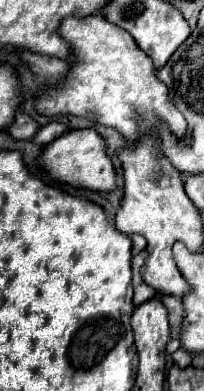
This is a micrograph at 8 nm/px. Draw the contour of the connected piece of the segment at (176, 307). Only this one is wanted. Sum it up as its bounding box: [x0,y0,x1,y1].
[157,295,183,329]

